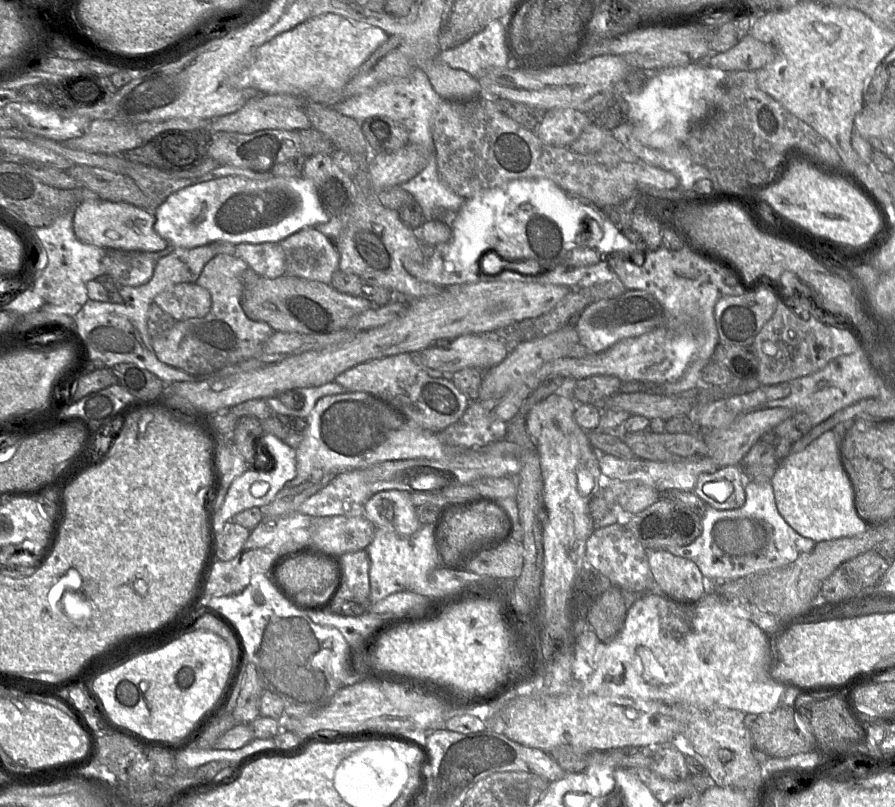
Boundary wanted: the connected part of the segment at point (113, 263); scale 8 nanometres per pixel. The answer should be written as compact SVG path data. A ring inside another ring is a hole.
M106 248L103 256L105 272L122 286L137 287L153 276L158 255L150 251L131 251Z

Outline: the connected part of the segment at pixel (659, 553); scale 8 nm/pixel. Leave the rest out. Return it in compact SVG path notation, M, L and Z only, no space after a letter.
M646 549L654 591L680 603L697 603L706 593L706 579L690 560L666 550Z

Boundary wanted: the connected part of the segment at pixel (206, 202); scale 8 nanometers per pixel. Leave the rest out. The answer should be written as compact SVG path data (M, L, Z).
M226 176L192 184L172 193L155 210L155 231L175 248L195 248L226 241L261 244L282 243L292 234L329 222L311 179L280 177L253 179Z

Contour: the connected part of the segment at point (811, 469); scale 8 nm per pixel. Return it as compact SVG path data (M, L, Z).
M824 432L801 451L783 459L771 484L778 512L798 534L816 543L863 534L869 527L858 515L854 504L854 490L843 465L843 455L834 432Z

